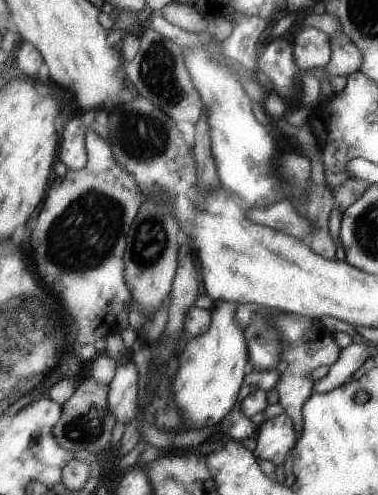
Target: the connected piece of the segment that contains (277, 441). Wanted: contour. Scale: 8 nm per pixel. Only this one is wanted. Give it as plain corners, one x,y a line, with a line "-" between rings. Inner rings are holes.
286,413
265,419
257,429
257,446
253,454
260,459
268,459
277,466
292,455
298,443
294,420

